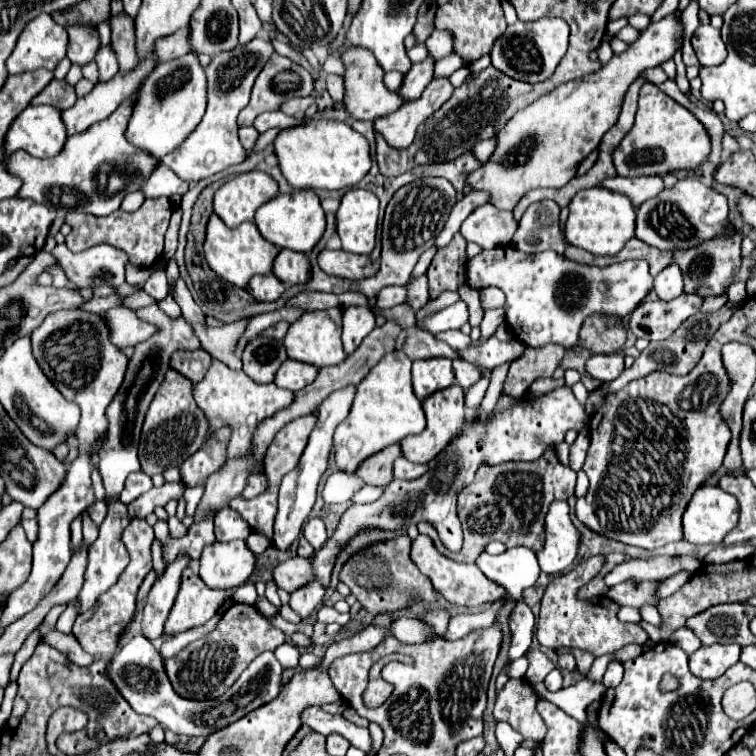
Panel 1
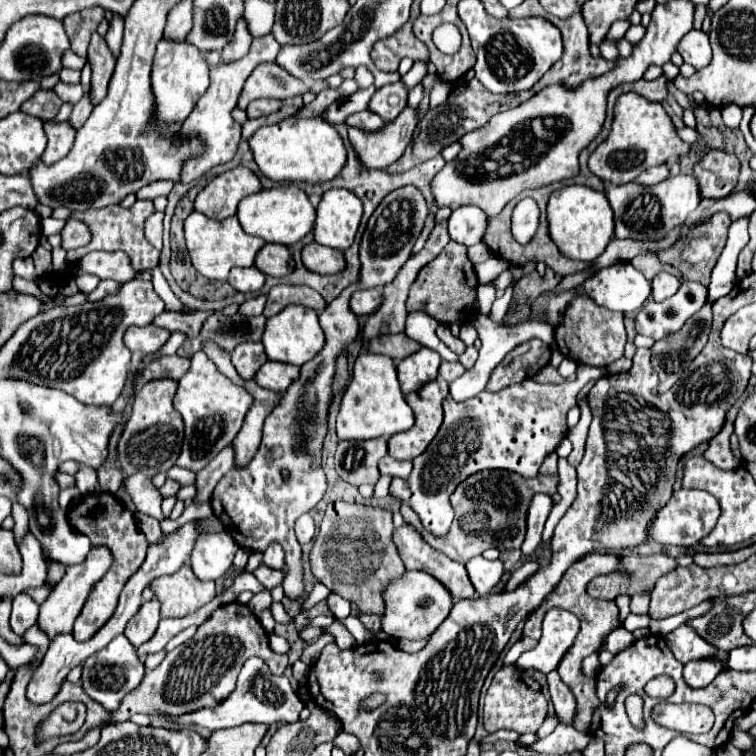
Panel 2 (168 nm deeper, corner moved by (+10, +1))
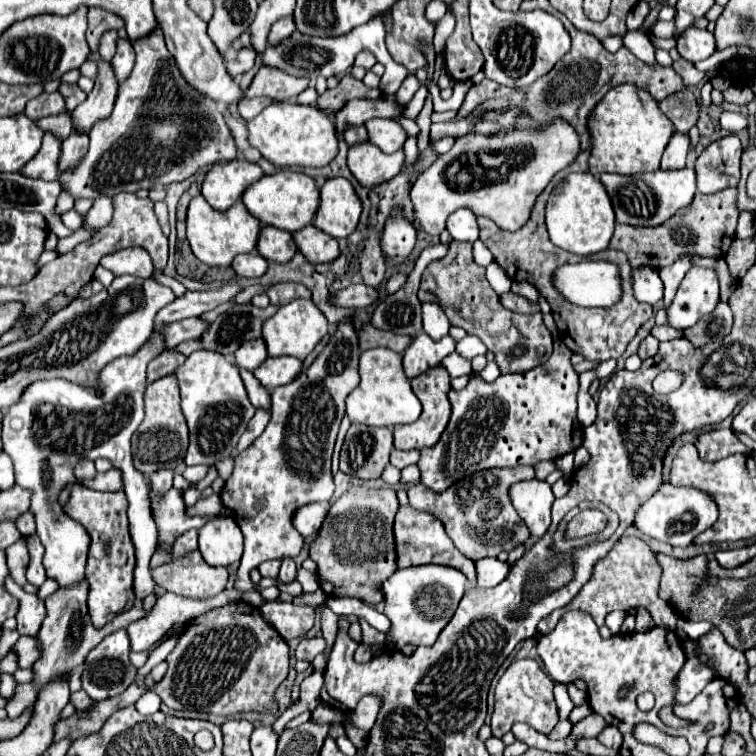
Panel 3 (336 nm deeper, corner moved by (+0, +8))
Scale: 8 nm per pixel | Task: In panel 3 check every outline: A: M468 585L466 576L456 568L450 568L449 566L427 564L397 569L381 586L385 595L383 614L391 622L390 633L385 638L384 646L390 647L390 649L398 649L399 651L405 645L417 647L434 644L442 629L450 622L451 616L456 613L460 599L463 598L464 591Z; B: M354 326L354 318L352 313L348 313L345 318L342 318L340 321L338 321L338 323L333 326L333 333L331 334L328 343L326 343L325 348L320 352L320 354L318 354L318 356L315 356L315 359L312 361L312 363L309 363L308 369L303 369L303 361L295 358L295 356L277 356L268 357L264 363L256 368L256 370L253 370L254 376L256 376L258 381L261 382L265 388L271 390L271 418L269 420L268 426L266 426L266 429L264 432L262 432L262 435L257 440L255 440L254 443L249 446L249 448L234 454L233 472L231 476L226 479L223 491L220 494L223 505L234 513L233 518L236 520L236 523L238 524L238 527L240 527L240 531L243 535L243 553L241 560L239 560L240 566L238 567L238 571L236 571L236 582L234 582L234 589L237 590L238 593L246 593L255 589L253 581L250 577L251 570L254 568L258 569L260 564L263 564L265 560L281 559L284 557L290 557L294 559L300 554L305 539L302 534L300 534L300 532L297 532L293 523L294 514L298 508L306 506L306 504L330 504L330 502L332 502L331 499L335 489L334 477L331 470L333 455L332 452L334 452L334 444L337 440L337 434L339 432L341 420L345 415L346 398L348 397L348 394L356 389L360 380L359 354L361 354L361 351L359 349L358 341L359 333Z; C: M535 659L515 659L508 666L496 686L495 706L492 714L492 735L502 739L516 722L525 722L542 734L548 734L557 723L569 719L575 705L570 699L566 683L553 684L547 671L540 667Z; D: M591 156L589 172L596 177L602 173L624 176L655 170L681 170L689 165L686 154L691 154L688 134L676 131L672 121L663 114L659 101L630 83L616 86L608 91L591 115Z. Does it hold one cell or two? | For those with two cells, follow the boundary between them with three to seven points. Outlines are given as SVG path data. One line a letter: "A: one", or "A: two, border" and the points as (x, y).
A: one
B: two, border (303, 369), (288, 383), (279, 385), (271, 390)
C: two, border (554, 684), (552, 690), (558, 722)
D: two, border (675, 130), (662, 152), (660, 159), (661, 168)

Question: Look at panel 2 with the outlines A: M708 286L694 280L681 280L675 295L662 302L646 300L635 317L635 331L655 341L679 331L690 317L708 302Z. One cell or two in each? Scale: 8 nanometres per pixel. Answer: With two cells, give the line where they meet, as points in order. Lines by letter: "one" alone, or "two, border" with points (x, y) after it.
A: one

